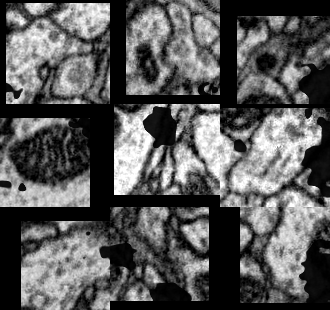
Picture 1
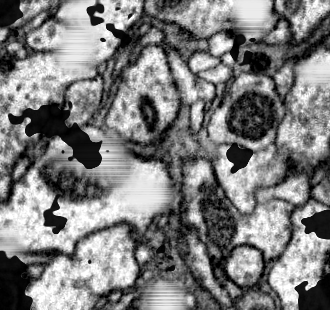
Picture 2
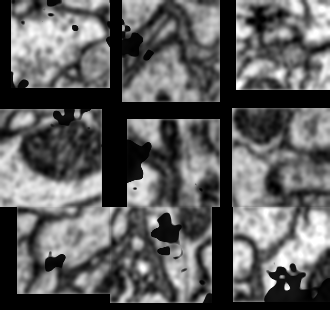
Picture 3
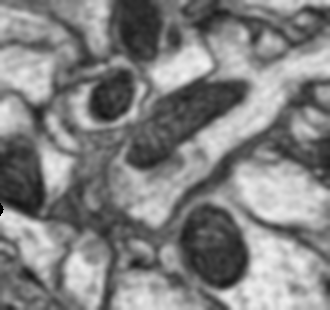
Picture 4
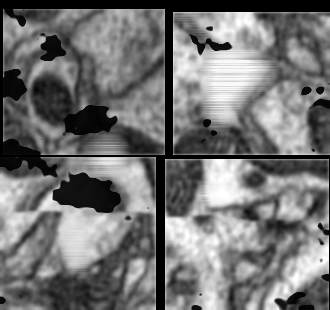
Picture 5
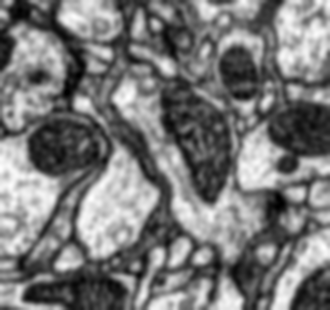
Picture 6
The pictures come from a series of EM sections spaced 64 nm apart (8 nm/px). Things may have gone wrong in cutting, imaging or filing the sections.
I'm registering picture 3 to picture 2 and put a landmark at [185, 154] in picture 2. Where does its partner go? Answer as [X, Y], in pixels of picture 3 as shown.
[197, 157]

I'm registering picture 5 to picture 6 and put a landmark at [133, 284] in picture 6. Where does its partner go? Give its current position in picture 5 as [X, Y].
[113, 293]

